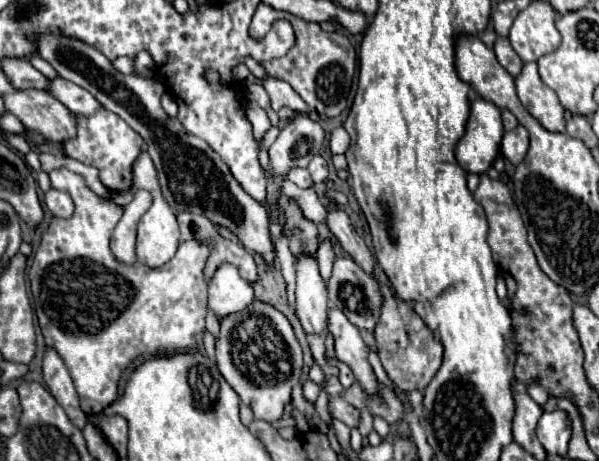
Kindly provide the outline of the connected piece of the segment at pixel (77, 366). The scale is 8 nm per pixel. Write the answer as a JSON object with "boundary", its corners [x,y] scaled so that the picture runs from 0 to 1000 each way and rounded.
{"boundary":[[[110,364],[83,373],[83,395],[87,408],[107,412],[120,425],[127,456],[117,473],[87,477],[53,560],[47,603],[53,620],[63,703],[77,733],[77,746],[93,755],[104,772],[124,824],[137,889],[154,902],[167,898],[197,863],[200,816],[230,772],[274,772],[337,759],[341,694],[347,677],[347,625],[337,599],[337,581],[351,542],[344,529],[317,521],[304,525],[294,542],[294,555],[267,581],[250,581],[234,568],[204,573],[184,542],[184,512],[204,469],[204,447],[160,425],[140,399],[137,382]]]}

